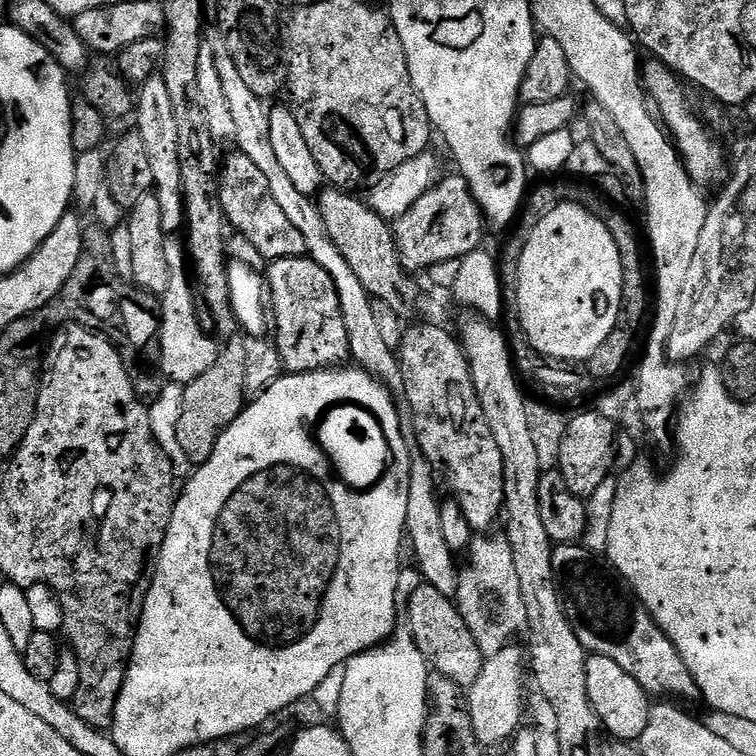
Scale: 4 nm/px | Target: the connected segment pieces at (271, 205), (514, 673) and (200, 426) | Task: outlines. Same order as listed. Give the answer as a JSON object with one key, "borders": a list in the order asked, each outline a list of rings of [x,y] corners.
{"borders":[[[[232,150],[228,157],[223,157],[222,167],[218,172],[218,199],[224,212],[225,221],[232,224],[239,235],[244,236],[264,256],[265,261],[281,260],[291,256],[308,256],[306,238],[298,234],[294,226],[290,226],[290,218],[274,202],[274,194],[270,194],[270,182],[266,182],[266,174],[250,162],[238,150]]],[[[515,647],[503,648],[498,654],[485,659],[478,678],[471,684],[466,692],[466,703],[470,722],[474,728],[474,734],[480,739],[481,745],[500,744],[511,741],[521,727],[520,714],[524,710],[524,676],[526,680],[526,666],[520,662],[520,656],[515,652]]],[[[212,368],[184,389],[181,414],[178,418],[178,446],[182,446],[189,461],[196,466],[207,462],[208,455],[214,450],[220,435],[240,417],[246,407],[245,393],[239,387],[236,389],[228,385],[228,379],[232,376],[231,370],[222,368]]]]}

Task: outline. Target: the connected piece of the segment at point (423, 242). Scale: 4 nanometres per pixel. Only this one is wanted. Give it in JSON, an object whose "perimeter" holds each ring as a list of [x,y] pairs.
{"perimeter":[[[453,174],[429,188],[418,202],[401,216],[397,216],[391,225],[392,235],[396,239],[396,253],[400,256],[400,265],[409,273],[423,273],[436,263],[477,251],[481,247],[486,221],[468,183],[459,174]]]}

